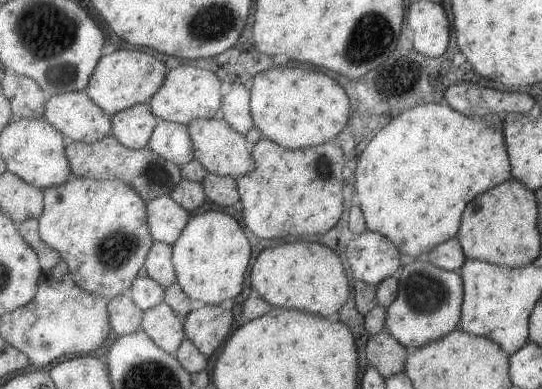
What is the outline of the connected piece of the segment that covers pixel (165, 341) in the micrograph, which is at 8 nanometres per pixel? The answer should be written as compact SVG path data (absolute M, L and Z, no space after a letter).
M166 302L145 311L142 328L158 346L174 356L187 338L184 320Z

